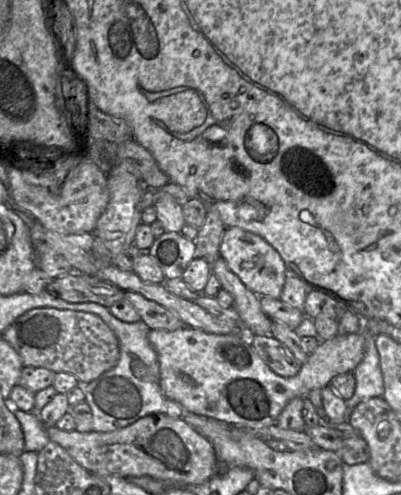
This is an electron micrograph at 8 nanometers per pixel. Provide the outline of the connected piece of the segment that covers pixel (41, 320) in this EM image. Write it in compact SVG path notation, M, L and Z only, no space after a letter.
M33 308L16 318L1 338L15 349L24 366L72 374L80 385L88 384L112 369L120 358L114 332L98 315L84 311Z

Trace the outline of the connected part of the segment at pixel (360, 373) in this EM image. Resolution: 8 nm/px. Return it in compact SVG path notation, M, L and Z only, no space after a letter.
M365 331L365 354L361 362L354 369L353 374L356 381L355 391L353 396L350 399L346 400L346 405L349 409L349 414L351 409L353 409L360 402L366 401L373 397L382 397L384 394L384 381L383 381L383 375L382 375L382 370L380 366L380 358L379 358L379 354L375 345L375 337L370 335L366 331Z

